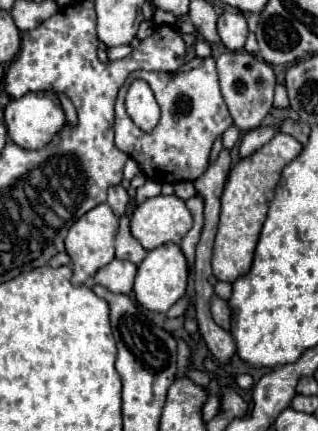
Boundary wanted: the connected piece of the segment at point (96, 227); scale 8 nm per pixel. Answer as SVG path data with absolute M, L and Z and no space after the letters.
M100 203L94 209L90 209L86 215L82 215L68 231L66 235L66 253L72 259L74 275L72 285L82 285L88 277L92 277L100 267L110 263L114 259L114 237L118 231L118 217L112 213L108 203Z

